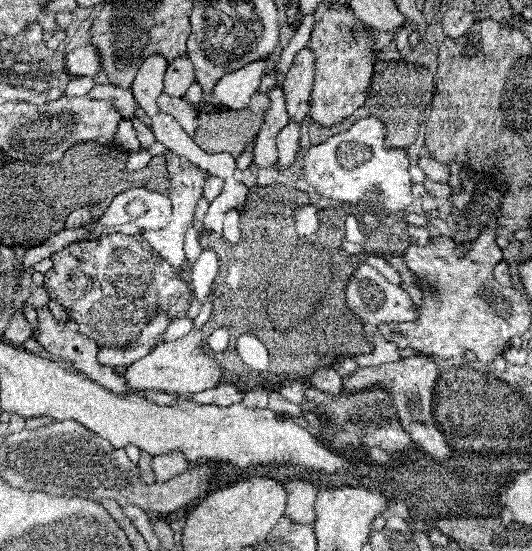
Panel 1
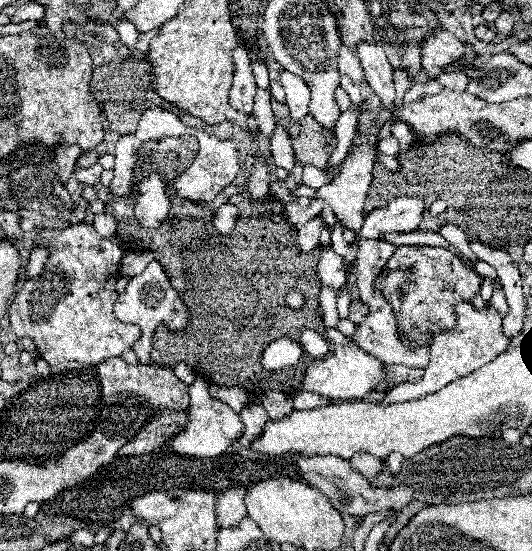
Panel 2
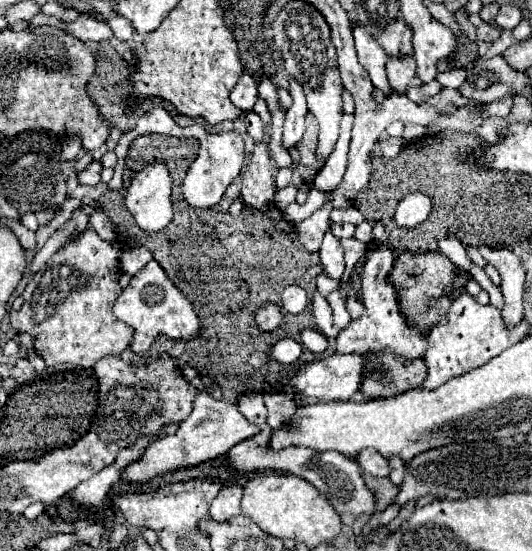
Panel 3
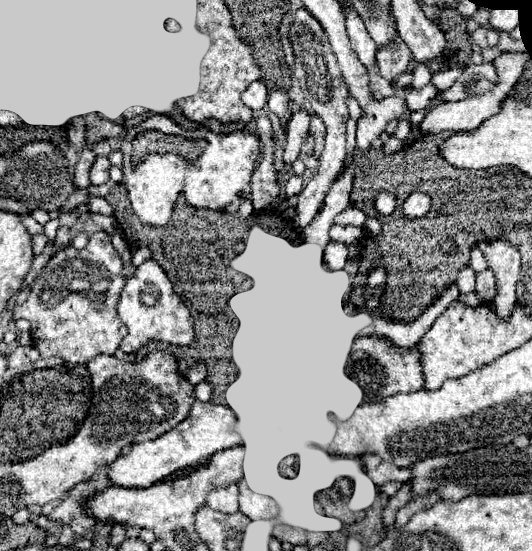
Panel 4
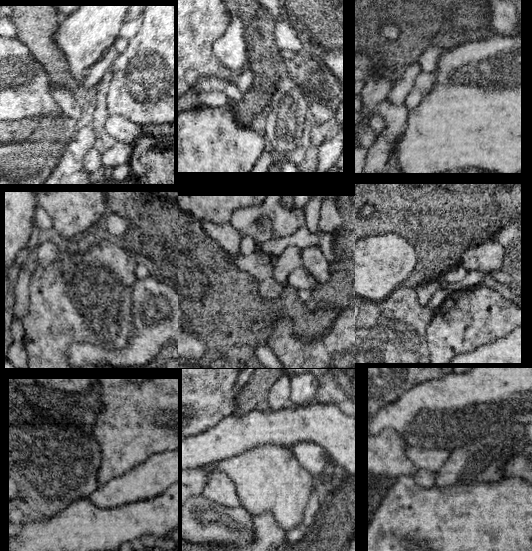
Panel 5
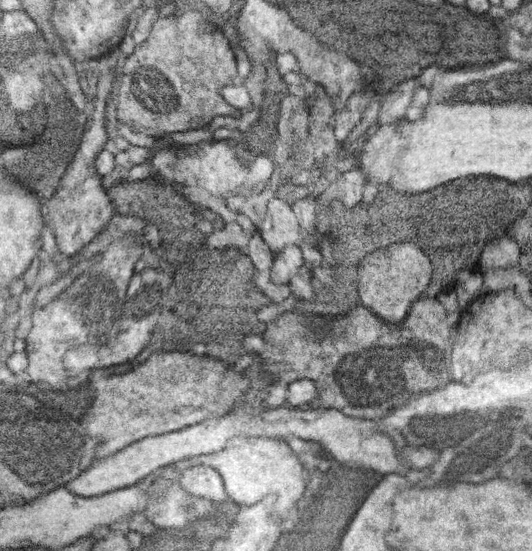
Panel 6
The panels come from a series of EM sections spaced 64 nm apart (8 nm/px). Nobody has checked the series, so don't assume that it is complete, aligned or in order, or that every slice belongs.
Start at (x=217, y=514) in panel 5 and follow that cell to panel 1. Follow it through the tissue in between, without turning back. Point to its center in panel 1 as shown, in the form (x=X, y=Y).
(x=287, y=550)

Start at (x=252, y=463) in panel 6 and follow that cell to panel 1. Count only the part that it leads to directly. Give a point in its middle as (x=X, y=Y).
(x=238, y=516)

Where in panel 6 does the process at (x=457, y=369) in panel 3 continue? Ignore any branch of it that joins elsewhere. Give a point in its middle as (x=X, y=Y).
(x=494, y=332)

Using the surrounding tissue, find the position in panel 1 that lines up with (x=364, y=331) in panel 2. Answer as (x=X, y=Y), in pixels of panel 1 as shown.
(x=173, y=322)

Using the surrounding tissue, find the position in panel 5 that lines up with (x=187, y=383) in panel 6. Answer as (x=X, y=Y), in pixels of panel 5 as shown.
(x=205, y=387)

